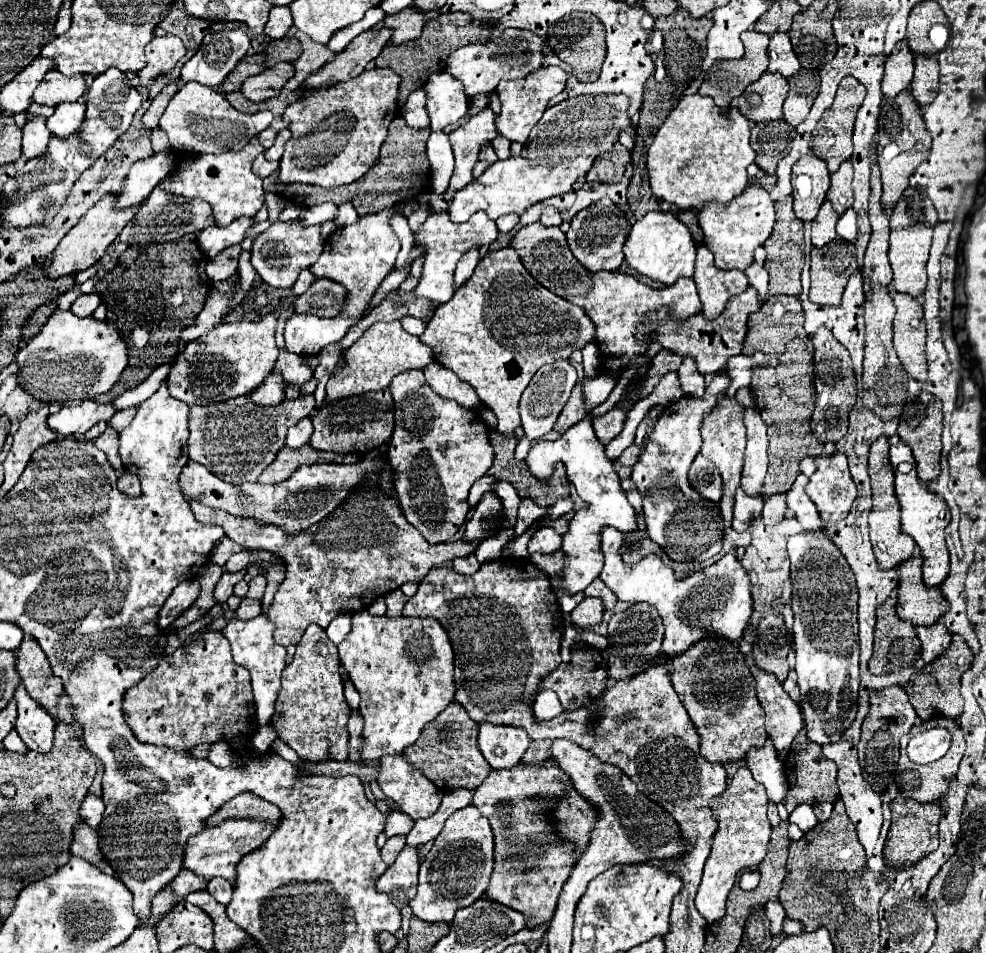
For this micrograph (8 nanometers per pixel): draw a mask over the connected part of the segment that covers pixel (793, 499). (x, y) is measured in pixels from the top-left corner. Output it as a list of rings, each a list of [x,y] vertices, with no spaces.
[[[800,474],[796,478],[796,482],[792,484],[792,488],[786,492],[786,502],[790,512],[796,516],[796,520],[804,526],[804,528],[812,528],[812,526],[822,526],[822,520],[818,516],[818,510],[814,506],[814,502],[808,498],[808,494],[804,492],[804,486],[808,484],[808,478],[804,474]]]

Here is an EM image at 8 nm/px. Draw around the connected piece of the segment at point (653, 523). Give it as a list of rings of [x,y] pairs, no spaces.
[[[744,354],[732,356],[728,360],[726,370],[728,374],[718,372],[714,376],[712,384],[706,388],[706,398],[682,396],[678,402],[666,406],[666,412],[662,412],[658,422],[654,424],[654,430],[642,448],[640,460],[636,462],[632,470],[632,480],[636,482],[638,492],[644,498],[644,518],[646,518],[644,522],[646,522],[648,536],[674,562],[704,562],[708,558],[714,558],[722,550],[724,520],[720,516],[720,508],[718,506],[698,506],[698,504],[708,504],[708,500],[696,494],[694,488],[690,486],[688,468],[702,446],[702,436],[700,436],[702,416],[716,406],[720,396],[726,394],[730,380],[746,382],[746,384],[730,386],[728,396],[734,396],[738,388],[748,386],[748,376],[752,374],[752,360]]]

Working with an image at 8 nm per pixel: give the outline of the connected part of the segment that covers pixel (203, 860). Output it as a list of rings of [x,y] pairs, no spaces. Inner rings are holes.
[[[232,818],[232,820],[226,820],[226,822],[218,824],[218,826],[206,826],[200,834],[188,838],[186,852],[184,852],[184,864],[182,866],[192,870],[194,874],[206,878],[206,880],[222,876],[222,878],[226,878],[228,882],[234,884],[236,864],[240,862],[240,858],[246,856],[248,852],[260,848],[270,838],[270,834],[278,828],[278,824],[280,824],[280,820],[272,824],[272,822]]]

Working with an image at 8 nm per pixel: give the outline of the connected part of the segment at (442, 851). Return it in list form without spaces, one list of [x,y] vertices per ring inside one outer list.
[[[466,806],[454,812],[420,864],[418,892],[410,902],[414,916],[426,922],[452,922],[456,910],[474,904],[488,886],[494,868],[492,850],[494,836],[488,820],[478,812],[478,808]]]

